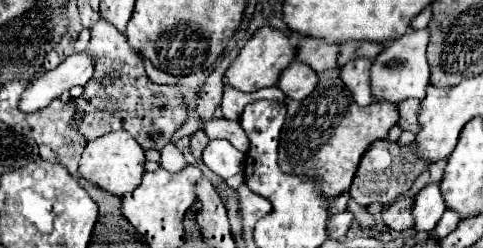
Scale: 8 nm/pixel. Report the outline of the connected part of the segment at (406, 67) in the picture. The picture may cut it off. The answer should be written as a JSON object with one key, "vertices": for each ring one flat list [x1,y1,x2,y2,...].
{"vertices":[[407,31,403,37,385,45,385,49,373,59,371,65,371,93,375,101,391,101,401,103,403,99,415,97,423,99,425,89,429,85,429,63,425,57,425,49,429,43,429,31]]}

